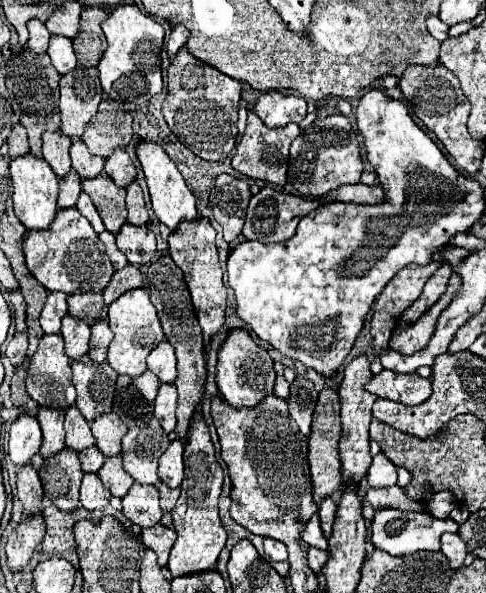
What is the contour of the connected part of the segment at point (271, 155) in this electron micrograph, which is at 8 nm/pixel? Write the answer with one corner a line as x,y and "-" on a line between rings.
248,110
246,134
236,146
232,168
246,174
248,178
258,178
258,180
266,180
282,186
286,182
286,170
288,170
288,148
298,134
300,134
300,128
296,124
288,124
284,128
266,128
266,124
262,124
262,120
256,116
256,112

